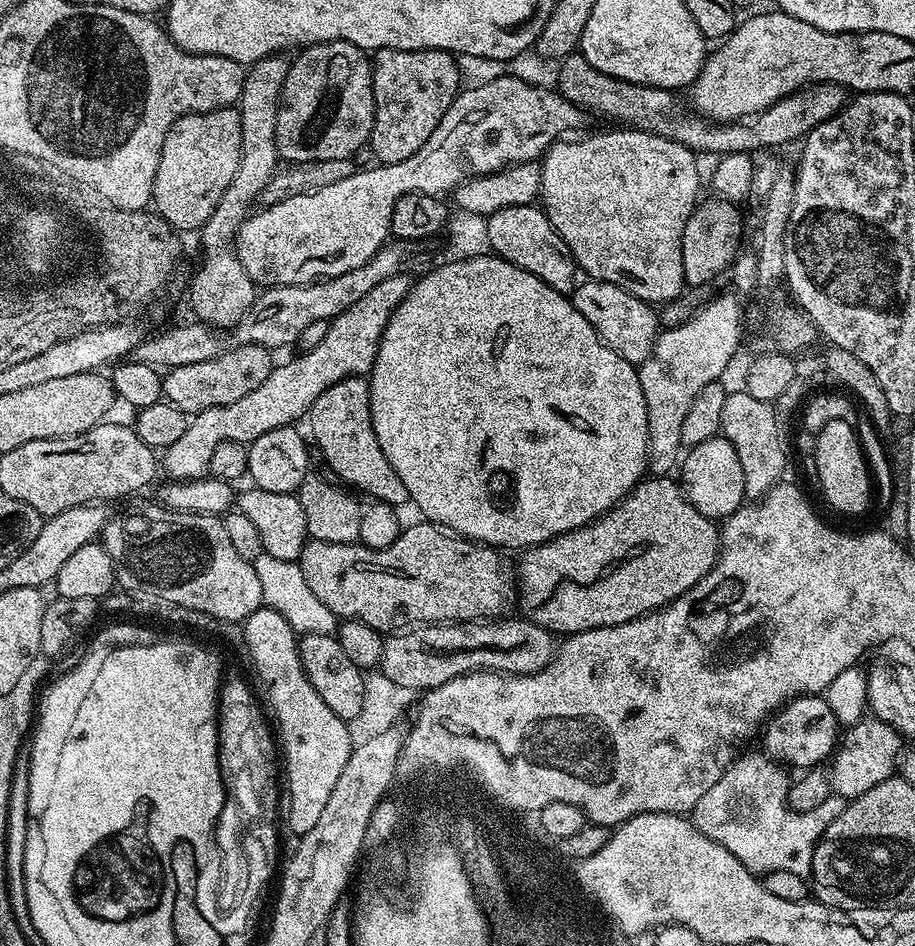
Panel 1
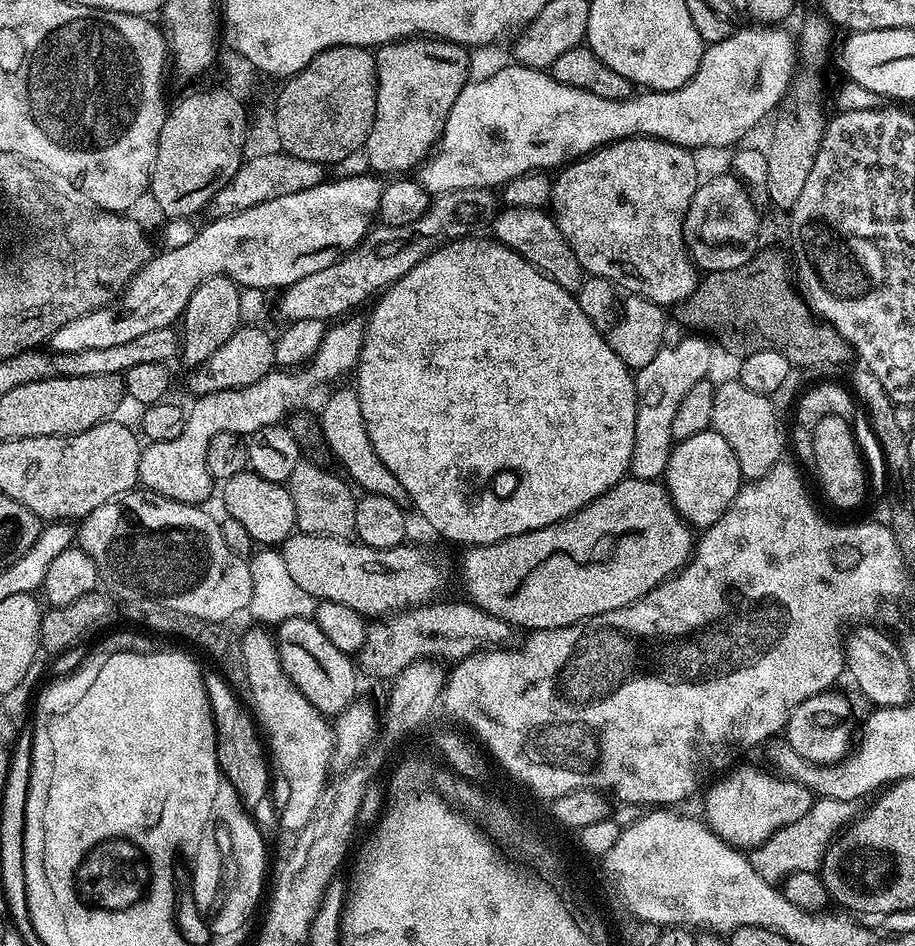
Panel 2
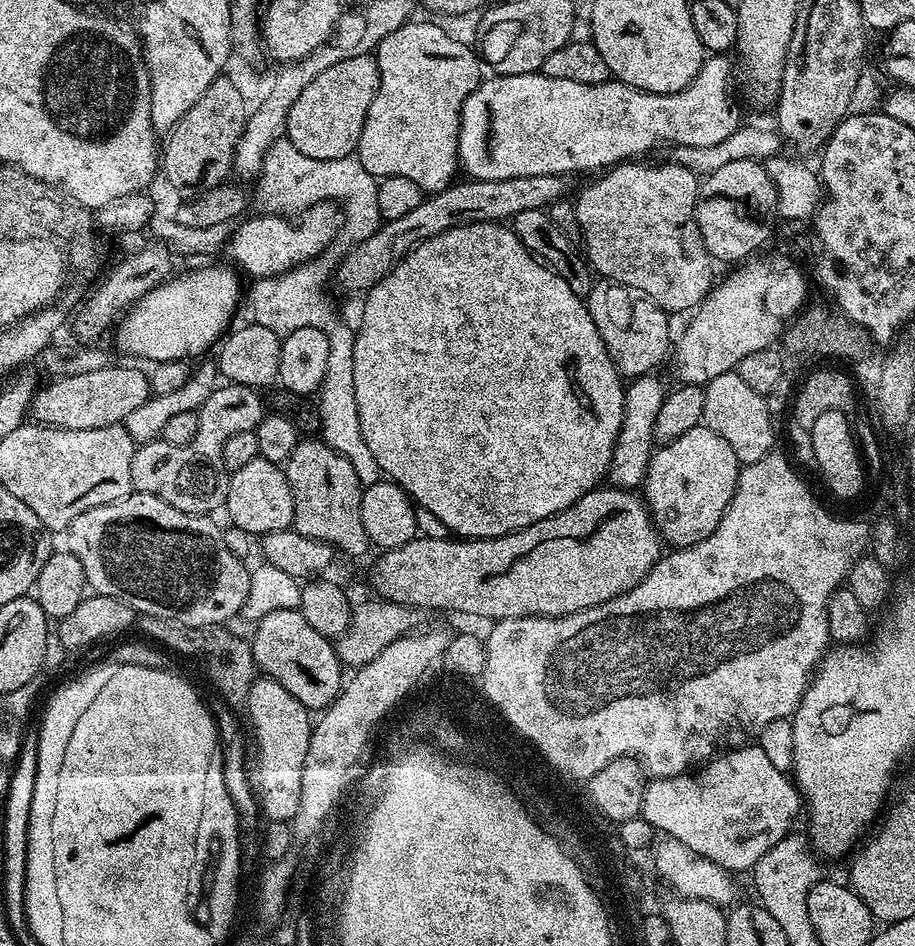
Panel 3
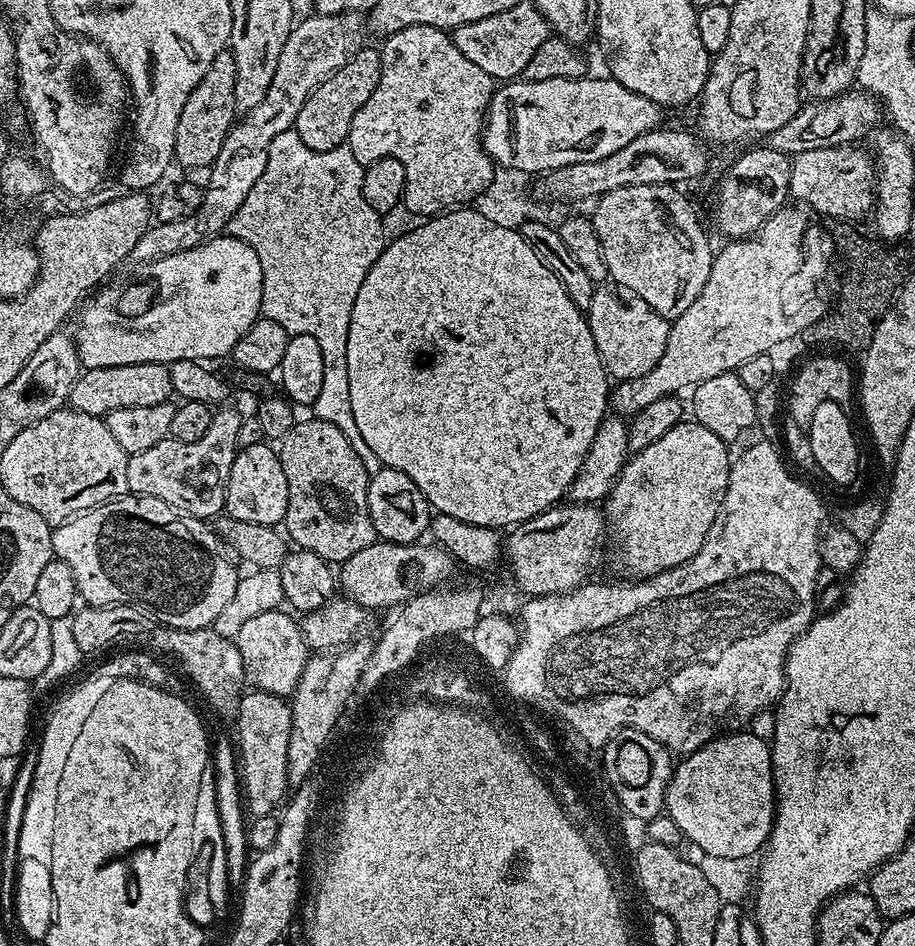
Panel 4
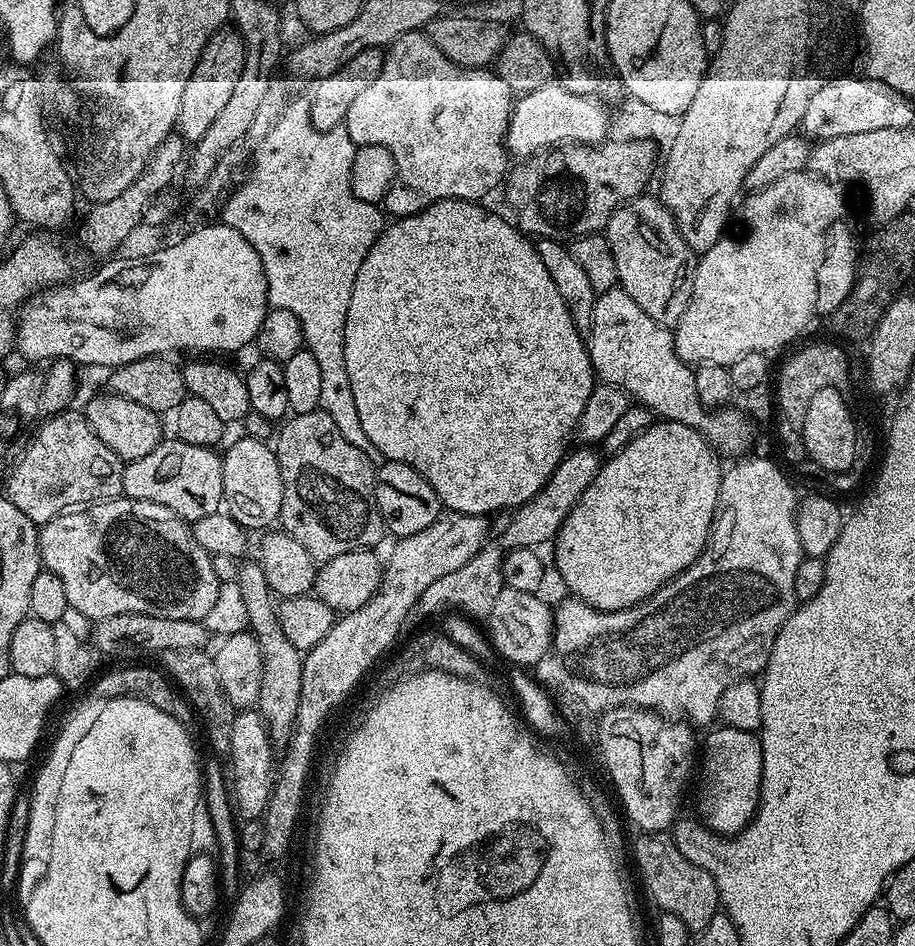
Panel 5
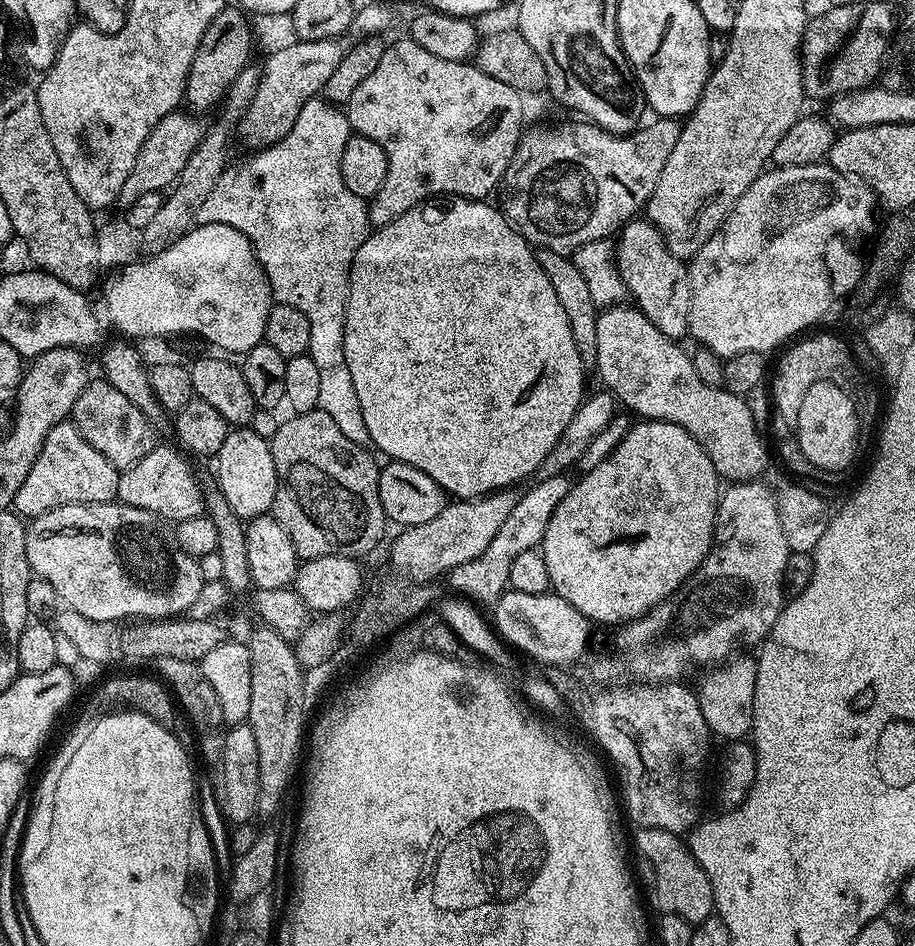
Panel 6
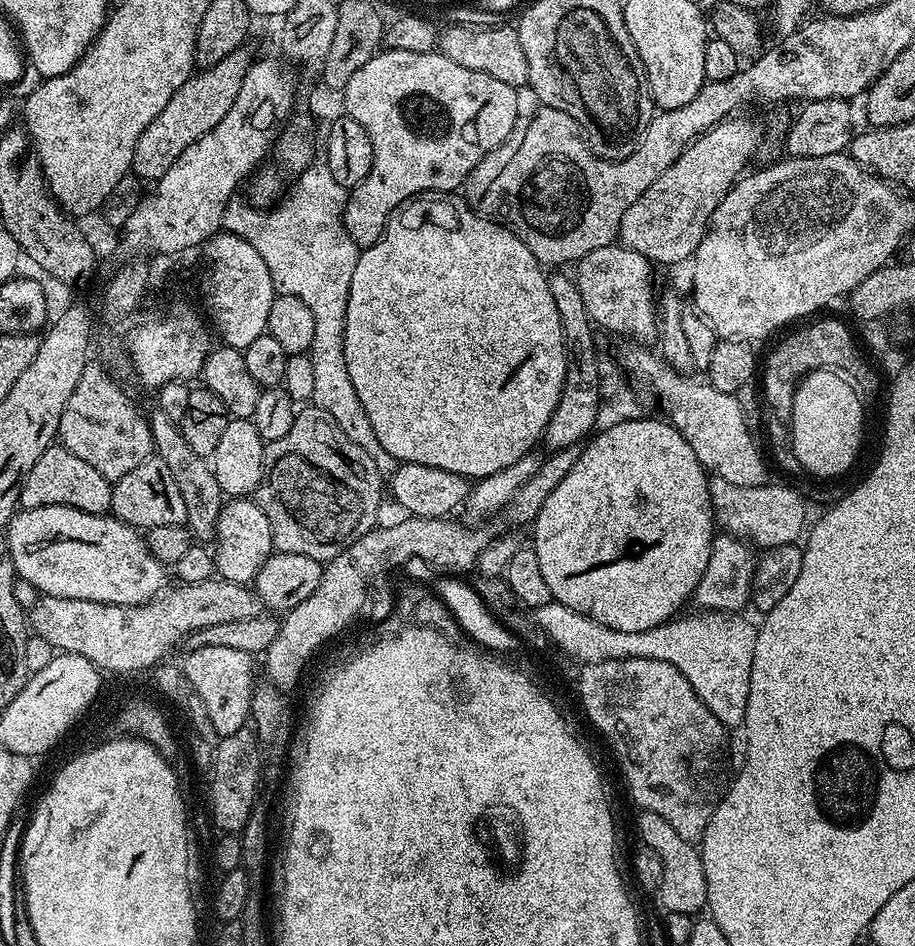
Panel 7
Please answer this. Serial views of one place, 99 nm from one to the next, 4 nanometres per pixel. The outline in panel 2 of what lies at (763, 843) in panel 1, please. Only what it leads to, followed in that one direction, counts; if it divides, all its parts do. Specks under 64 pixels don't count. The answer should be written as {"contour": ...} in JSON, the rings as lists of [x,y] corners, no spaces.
{"contour":[[[819,797],[813,801],[811,809],[805,816],[779,829],[763,845],[751,851],[750,859],[754,870],[773,884],[783,881],[792,873],[819,871],[836,836],[863,816],[867,808],[867,801],[863,797],[850,800]]]}

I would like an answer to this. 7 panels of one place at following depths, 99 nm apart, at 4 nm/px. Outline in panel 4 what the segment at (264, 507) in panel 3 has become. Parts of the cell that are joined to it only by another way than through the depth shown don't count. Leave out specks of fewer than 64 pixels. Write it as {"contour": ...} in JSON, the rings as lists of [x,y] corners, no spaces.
{"contour":[[[268,442],[239,449],[232,458],[230,478],[224,495],[227,515],[242,522],[276,526],[283,521],[287,505],[286,470],[282,470],[279,451]]]}

